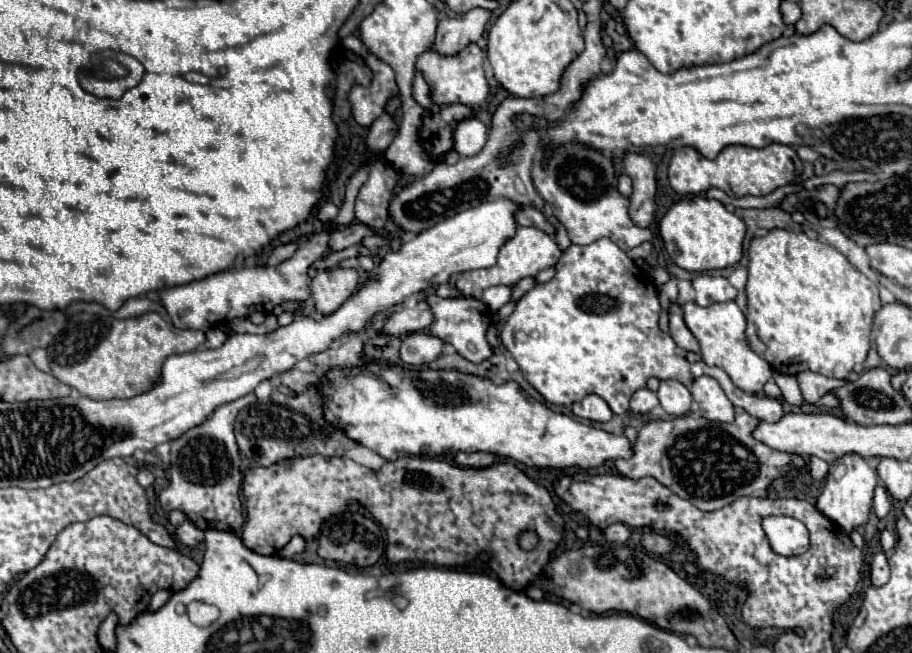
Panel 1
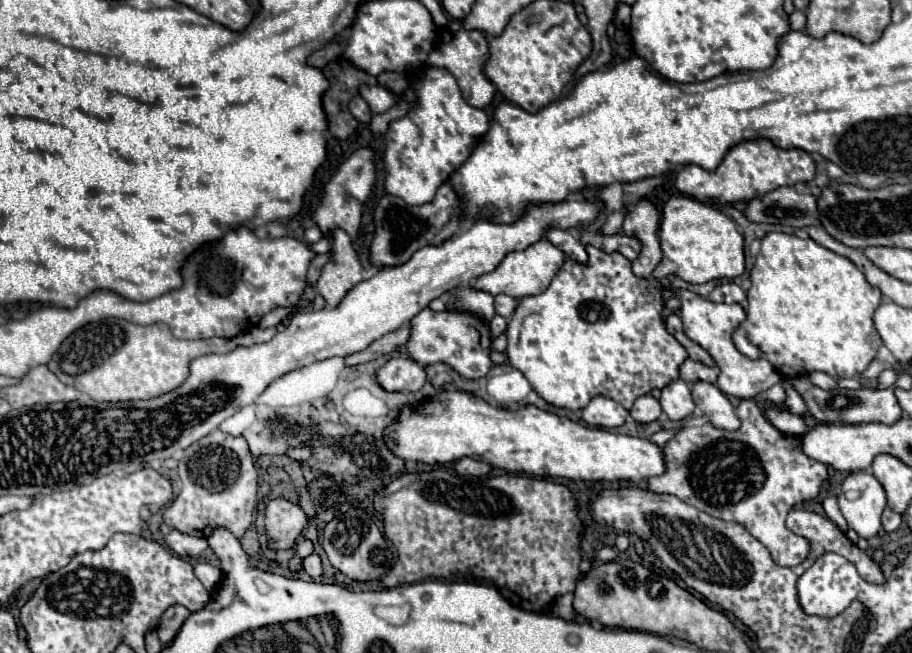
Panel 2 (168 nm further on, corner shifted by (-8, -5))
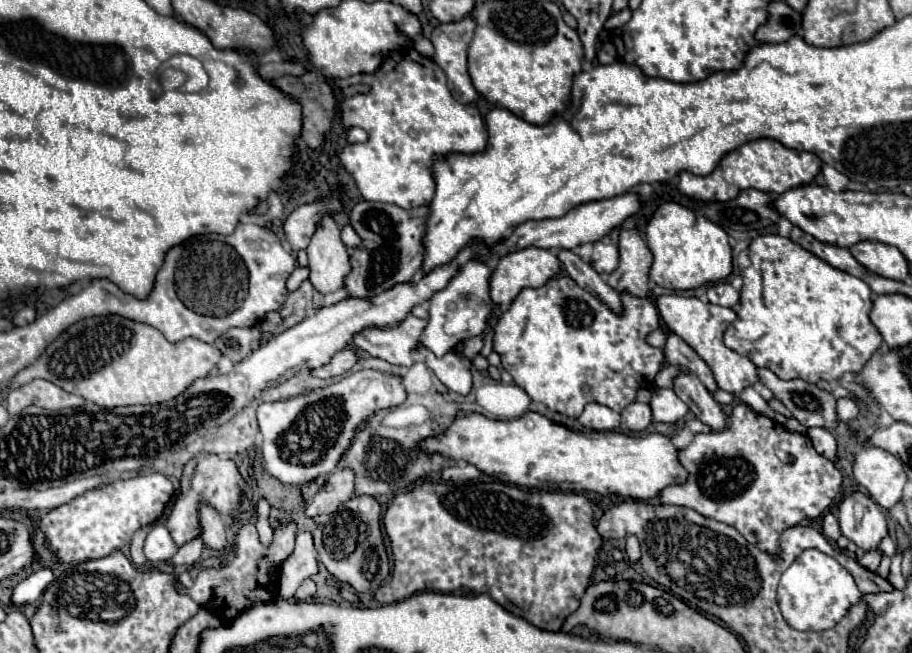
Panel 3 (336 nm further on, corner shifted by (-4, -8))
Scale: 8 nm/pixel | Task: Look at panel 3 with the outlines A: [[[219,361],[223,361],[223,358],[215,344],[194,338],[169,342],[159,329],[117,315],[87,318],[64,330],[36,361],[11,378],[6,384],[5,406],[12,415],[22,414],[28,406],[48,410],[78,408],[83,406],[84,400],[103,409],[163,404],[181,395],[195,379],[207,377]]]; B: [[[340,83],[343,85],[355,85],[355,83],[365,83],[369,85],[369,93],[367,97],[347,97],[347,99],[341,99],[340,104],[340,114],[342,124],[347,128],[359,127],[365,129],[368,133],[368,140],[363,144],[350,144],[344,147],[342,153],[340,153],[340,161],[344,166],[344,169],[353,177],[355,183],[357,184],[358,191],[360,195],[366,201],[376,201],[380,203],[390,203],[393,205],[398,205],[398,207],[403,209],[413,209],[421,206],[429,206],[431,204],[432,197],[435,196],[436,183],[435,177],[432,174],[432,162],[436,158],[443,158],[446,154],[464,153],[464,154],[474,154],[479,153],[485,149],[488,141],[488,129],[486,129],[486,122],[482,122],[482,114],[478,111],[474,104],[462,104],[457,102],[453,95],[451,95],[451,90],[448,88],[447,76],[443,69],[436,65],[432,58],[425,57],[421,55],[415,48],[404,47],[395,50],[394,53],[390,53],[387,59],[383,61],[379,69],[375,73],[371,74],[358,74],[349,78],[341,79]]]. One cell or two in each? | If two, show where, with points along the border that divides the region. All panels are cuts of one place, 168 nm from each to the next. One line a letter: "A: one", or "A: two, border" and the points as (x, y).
A: two, border (7, 391), (37, 377), (45, 378), (84, 399)
B: one

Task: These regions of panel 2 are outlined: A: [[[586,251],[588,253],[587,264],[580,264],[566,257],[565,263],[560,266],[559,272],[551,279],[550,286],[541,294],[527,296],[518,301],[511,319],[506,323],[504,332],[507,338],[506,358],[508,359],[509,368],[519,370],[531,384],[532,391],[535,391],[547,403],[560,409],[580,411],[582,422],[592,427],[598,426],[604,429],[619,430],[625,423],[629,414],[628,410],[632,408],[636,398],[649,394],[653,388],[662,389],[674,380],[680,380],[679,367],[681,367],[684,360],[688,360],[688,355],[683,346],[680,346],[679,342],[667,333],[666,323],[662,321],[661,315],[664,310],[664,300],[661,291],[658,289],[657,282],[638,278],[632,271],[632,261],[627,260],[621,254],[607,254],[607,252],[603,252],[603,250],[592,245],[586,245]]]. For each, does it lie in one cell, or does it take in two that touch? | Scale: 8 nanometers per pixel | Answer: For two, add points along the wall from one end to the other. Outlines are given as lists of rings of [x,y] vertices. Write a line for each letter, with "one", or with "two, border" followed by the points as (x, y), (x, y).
A: two, border (627, 410), (610, 397), (596, 395), (581, 411)

